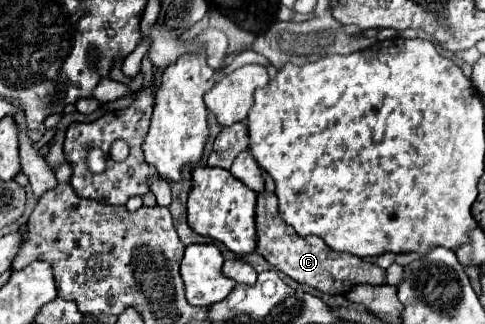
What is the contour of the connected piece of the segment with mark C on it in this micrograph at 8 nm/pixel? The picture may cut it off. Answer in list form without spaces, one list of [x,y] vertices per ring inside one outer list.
[[[263,191],[257,195],[255,227],[257,227],[255,251],[297,283],[305,283],[323,293],[345,293],[347,289],[361,283],[371,283],[371,285],[385,283],[385,269],[377,267],[375,263],[365,263],[359,257],[353,257],[351,253],[337,253],[329,249],[327,243],[321,241],[321,237],[299,237],[293,227],[281,221],[277,209],[277,197],[273,193]]]

